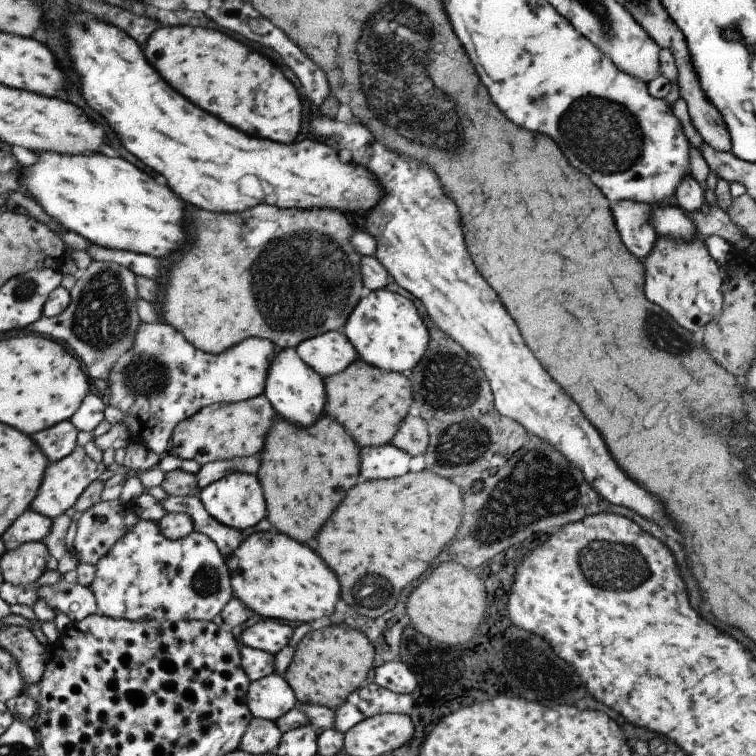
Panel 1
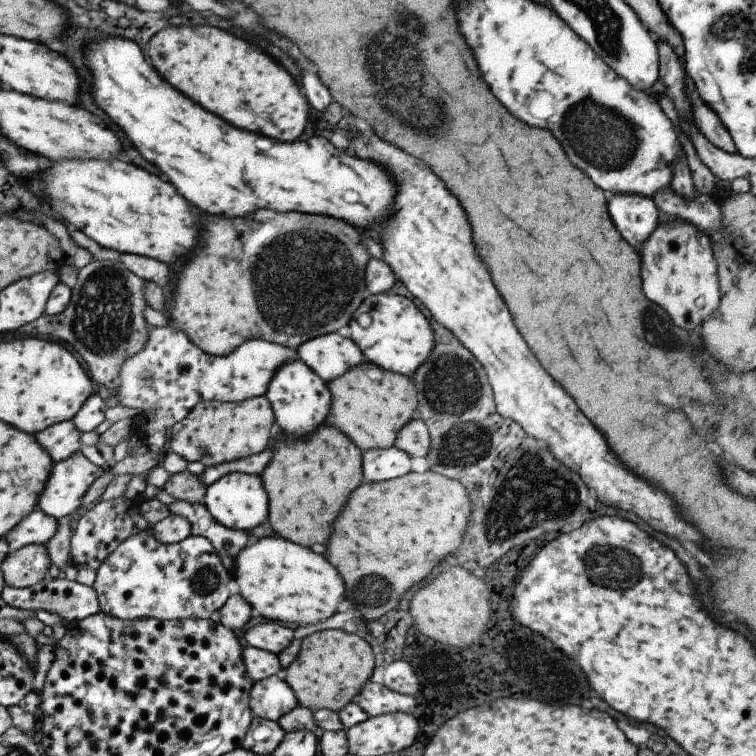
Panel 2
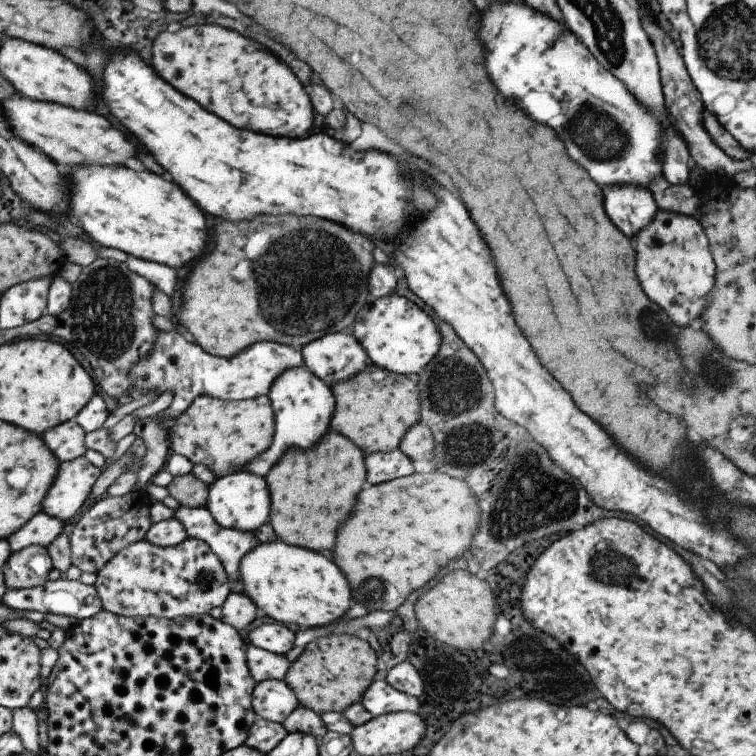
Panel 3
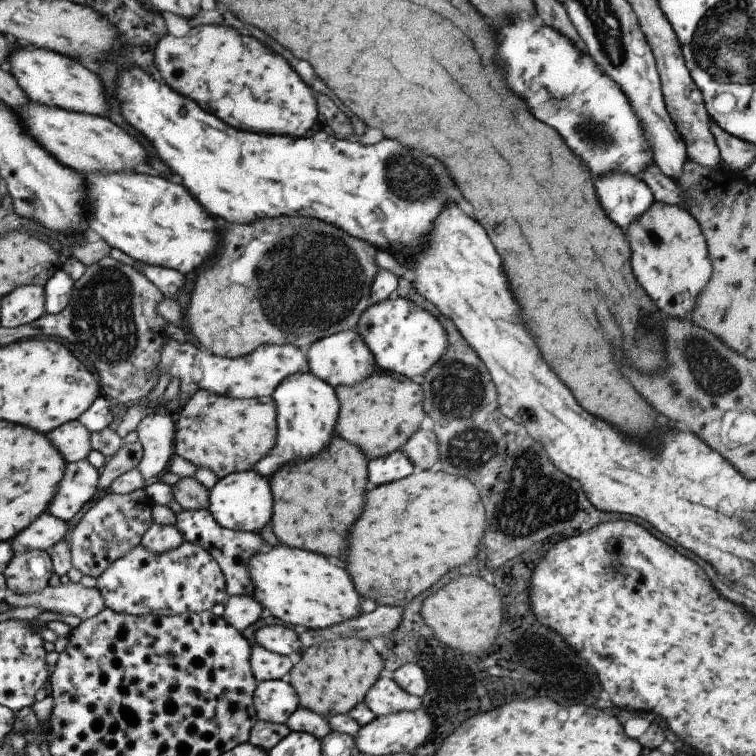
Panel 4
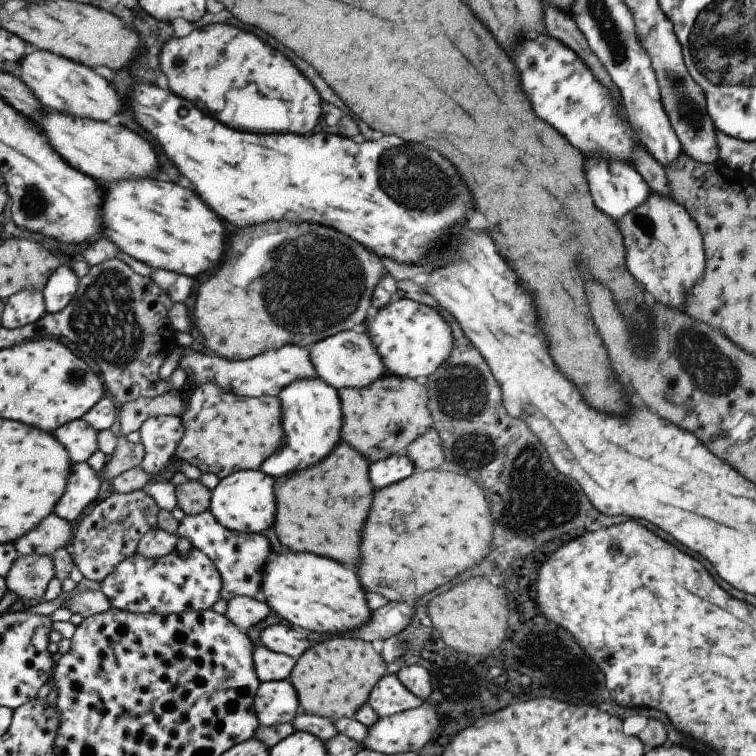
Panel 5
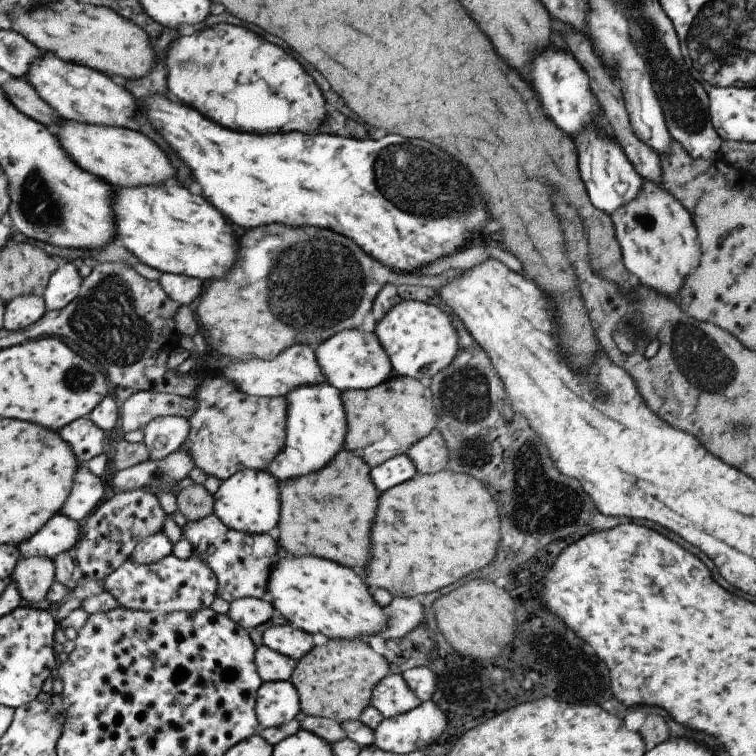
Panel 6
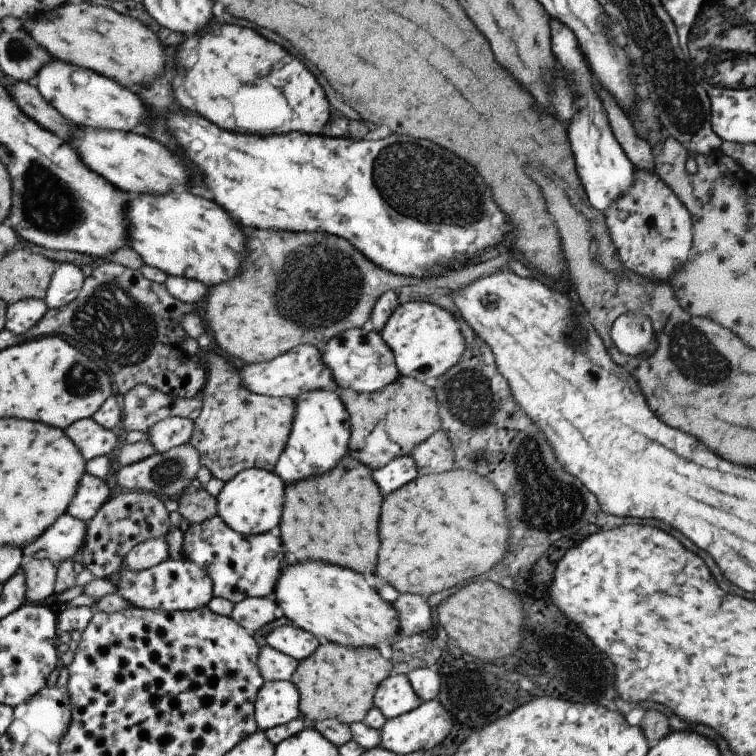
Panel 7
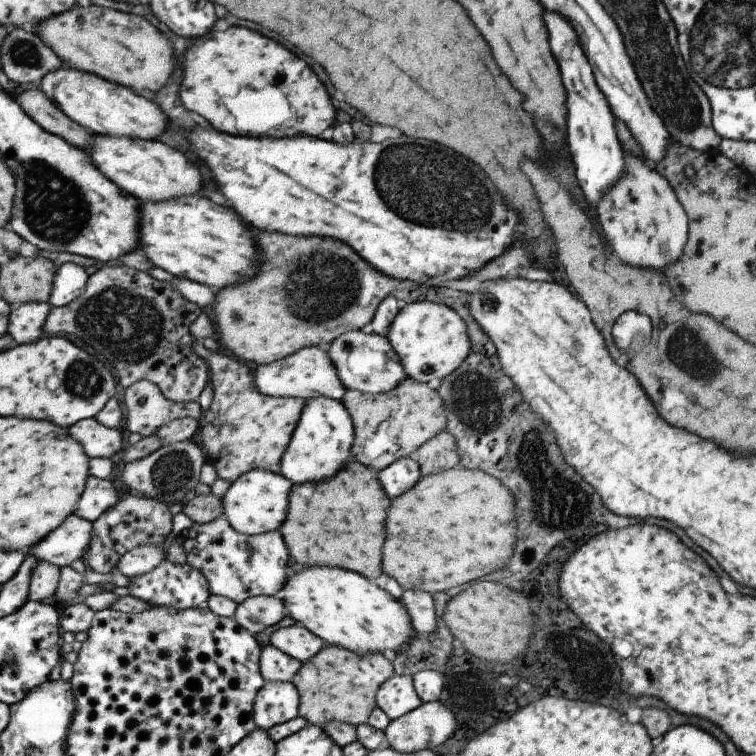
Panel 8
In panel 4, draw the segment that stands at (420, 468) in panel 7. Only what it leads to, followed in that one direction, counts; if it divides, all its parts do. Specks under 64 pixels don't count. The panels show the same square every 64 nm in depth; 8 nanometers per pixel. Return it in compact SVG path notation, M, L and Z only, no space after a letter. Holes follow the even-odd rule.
M420 428L409 436L402 453L422 470L427 470L438 461L437 438L432 430Z

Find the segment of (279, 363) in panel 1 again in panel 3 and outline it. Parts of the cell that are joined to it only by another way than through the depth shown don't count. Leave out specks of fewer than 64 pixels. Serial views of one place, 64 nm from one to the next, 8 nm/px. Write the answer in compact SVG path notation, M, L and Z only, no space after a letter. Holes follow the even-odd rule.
M304 366L289 368L283 374L279 374L266 395L274 414L275 434L273 434L269 448L261 456L256 456L241 468L241 470L261 477L264 477L271 470L273 462L281 456L281 452L285 448L313 446L321 438L321 434L327 430L327 424L329 424L333 408L335 408L335 400L330 386L311 374Z

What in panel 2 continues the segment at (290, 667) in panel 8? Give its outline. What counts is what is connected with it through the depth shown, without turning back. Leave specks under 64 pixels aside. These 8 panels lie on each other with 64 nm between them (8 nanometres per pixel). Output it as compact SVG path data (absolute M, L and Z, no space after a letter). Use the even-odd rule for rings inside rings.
M245 646L241 651L241 660L245 672L253 682L269 678L270 676L282 677L283 668L277 660L277 655L251 646Z

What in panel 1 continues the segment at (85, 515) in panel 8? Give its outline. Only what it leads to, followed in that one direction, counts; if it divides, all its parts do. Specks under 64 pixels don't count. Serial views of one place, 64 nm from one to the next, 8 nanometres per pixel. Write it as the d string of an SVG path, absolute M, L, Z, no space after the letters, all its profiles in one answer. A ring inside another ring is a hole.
M75 445L71 454L68 454L65 458L57 462L48 463L45 467L41 486L39 486L33 502L29 504L29 509L50 519L63 515L63 512L77 502L77 497L81 492L83 492L91 482L97 480L103 470L106 469L103 463L97 464L97 462L93 462L93 460L85 454L82 446Z

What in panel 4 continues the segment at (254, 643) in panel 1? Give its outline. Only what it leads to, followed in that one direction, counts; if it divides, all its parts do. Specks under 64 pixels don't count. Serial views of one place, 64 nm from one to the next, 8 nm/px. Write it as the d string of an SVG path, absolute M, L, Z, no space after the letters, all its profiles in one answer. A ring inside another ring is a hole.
M281 624L263 626L255 632L254 637L255 642L265 650L287 655L290 658L297 657L299 648L301 648L298 634Z

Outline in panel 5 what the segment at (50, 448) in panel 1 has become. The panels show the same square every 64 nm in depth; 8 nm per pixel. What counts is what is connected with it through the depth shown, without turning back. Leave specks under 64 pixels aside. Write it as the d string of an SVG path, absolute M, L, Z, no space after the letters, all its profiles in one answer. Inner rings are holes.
M83 418L62 424L50 434L65 448L71 463L86 462L98 450L98 432L85 424Z

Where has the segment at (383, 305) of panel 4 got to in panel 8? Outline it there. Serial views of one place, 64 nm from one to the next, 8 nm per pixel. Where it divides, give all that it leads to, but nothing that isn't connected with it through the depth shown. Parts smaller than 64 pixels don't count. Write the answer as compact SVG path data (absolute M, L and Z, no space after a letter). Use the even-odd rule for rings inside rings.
M415 300L400 307L385 337L407 377L423 384L432 378L445 378L452 370L457 370L471 348L462 318L452 308L434 301Z

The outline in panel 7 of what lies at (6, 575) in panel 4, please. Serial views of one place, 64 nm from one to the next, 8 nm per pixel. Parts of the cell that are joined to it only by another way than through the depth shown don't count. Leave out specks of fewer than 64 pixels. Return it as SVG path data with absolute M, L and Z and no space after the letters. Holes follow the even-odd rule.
M47 559L24 560L20 566L25 578L25 598L27 602L40 604L54 594L56 565Z

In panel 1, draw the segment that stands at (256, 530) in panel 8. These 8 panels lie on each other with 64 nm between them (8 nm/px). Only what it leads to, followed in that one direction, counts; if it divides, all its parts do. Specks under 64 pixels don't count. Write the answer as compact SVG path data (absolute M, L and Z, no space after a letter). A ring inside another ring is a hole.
M240 471L230 472L202 488L198 497L205 512L211 518L235 530L245 530L248 526L253 526L259 520L266 518L267 508L263 491L258 478L254 474L245 474Z

